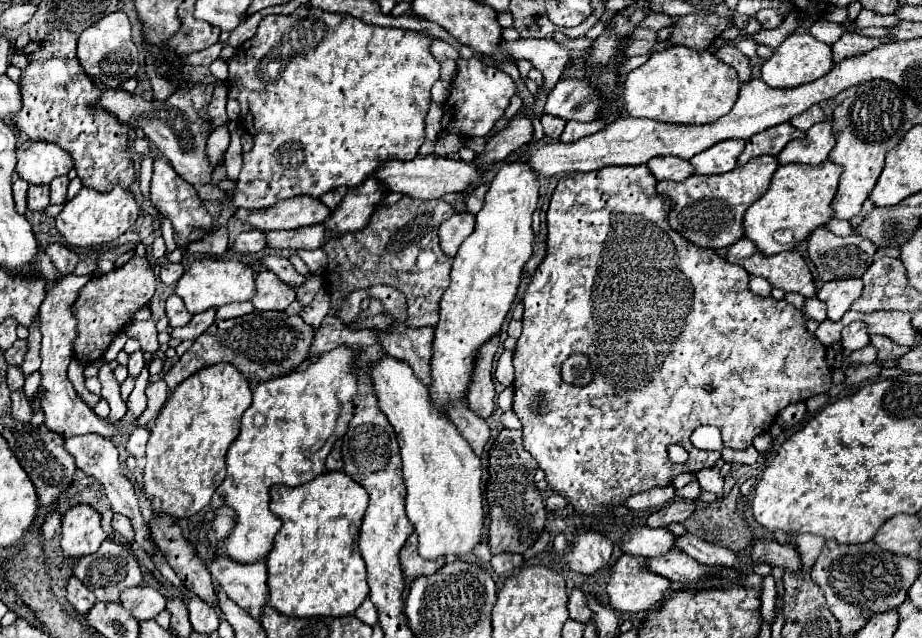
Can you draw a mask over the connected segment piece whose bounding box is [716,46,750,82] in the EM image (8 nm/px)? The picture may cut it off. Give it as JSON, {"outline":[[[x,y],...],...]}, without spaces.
{"outline":[[[724,46],[724,48],[718,48],[716,50],[716,56],[730,64],[736,72],[738,72],[738,78],[742,82],[748,82],[750,80],[750,60],[736,48],[736,46]]]}

